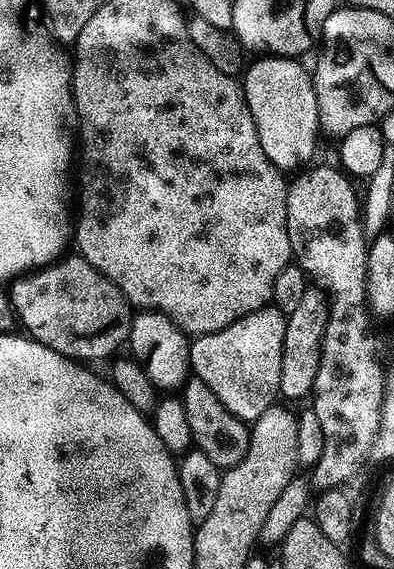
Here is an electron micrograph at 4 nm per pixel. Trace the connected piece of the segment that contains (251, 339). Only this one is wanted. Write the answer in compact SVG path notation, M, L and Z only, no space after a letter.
M269 303L264 308L230 323L217 333L199 334L190 344L190 369L214 395L218 395L218 403L226 407L239 421L251 423L257 421L277 400L280 392L280 376L282 375L282 339L286 339L286 323L288 318L284 312Z

